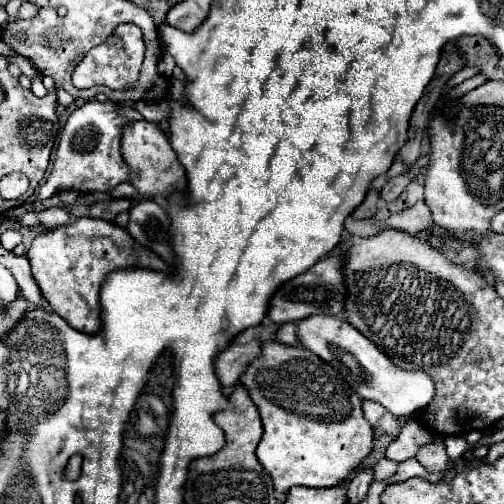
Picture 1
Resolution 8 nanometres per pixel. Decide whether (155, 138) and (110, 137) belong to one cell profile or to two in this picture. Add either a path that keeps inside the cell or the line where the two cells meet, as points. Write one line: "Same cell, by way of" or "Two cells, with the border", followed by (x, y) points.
Two cells, with the border (128, 181), (129, 166), (124, 162), (124, 158), (122, 158), (120, 140), (126, 124), (143, 119)

